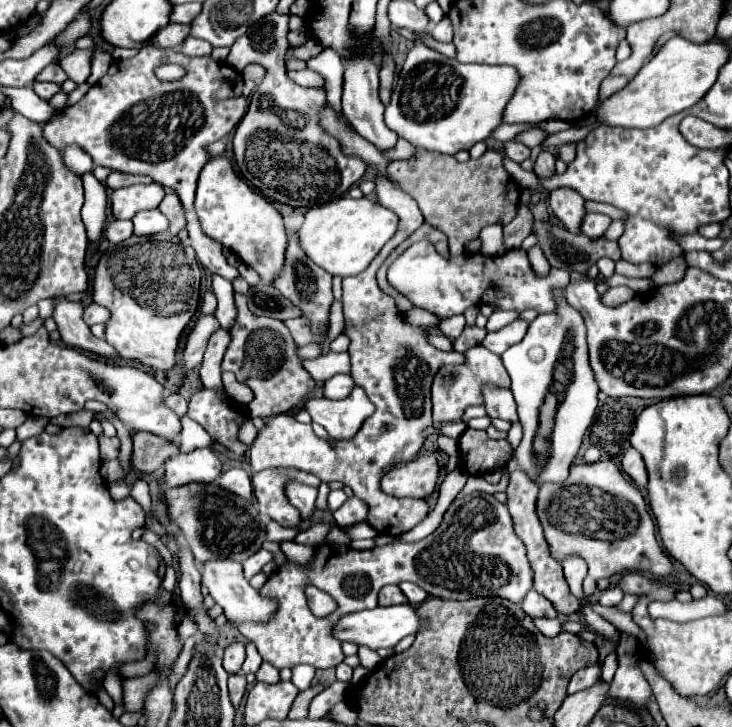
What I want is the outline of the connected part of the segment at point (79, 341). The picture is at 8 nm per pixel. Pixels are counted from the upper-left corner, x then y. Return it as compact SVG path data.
M60 300L56 310L54 310L54 320L58 324L58 332L62 336L62 342L72 348L80 348L104 358L116 358L118 352L106 342L96 336L92 336L90 328L82 320L82 310L84 306L80 302L68 302Z

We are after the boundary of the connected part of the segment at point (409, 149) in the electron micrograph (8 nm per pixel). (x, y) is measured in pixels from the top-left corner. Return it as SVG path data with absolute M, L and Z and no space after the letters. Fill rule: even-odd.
M400 138L398 140L398 144L394 146L394 150L388 150L388 152L382 152L384 156L386 156L386 160L388 162L392 162L392 160L406 160L406 158L410 158L412 154L414 154L414 146L412 144L408 144L404 138Z

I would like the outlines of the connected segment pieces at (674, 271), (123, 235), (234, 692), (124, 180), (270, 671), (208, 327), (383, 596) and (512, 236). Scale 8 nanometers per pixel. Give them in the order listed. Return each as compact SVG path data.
M682 254L682 256L678 256L678 258L672 258L668 264L658 266L658 268L656 268L656 272L650 276L652 286L664 286L664 284L678 282L678 280L682 280L682 278L684 278L686 270L688 270L688 262L686 262L684 254Z
M114 220L114 222L108 222L106 230L104 230L104 236L118 244L118 242L124 242L126 238L130 238L134 232L134 224L130 220Z
M242 674L230 676L228 678L228 690L230 690L230 700L234 704L234 710L238 710L242 698L244 698L244 692L246 692L246 678Z
M110 172L110 176L106 178L106 186L108 188L122 188L122 186L132 186L132 184L150 184L152 180L148 176L132 176L132 174L124 174L124 172Z
M266 662L260 666L260 670L256 672L256 678L260 680L260 682L266 682L266 684L276 684L278 680L280 680L280 676L278 676L278 670L276 668L272 668L272 666L268 666Z
M214 314L202 316L198 318L198 322L194 324L192 332L188 334L188 342L184 348L184 362L186 362L186 372L192 372L192 368L196 368L202 362L208 338L220 328L220 322L216 320Z
M384 586L378 594L378 606L392 606L392 604L404 604L408 602L398 586Z
M520 204L518 216L504 228L504 244L506 244L508 250L518 248L518 246L522 244L522 240L524 240L524 238L530 234L530 230L532 230L532 222L534 222L532 212L530 212L524 204Z

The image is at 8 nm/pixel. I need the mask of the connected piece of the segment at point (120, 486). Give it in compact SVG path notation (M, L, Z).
M113 482L109 487L110 495L114 500L122 500L129 495L131 488L124 482Z

